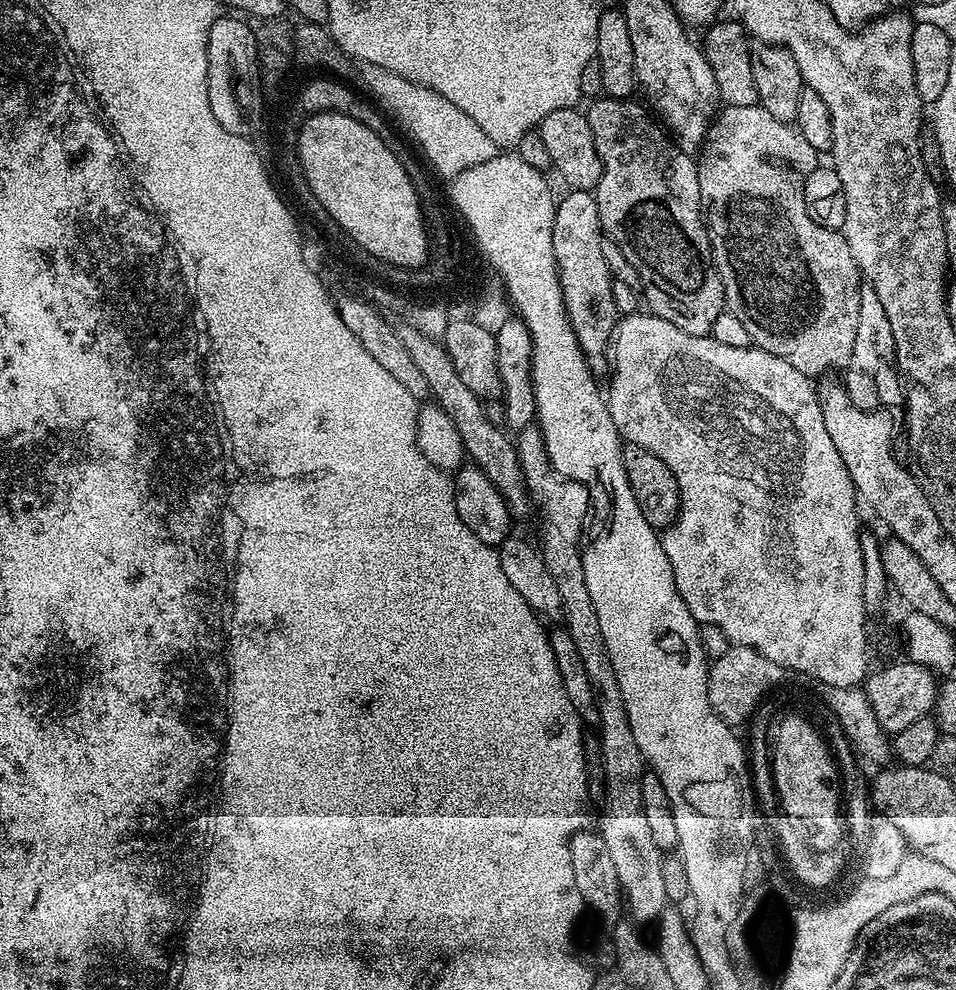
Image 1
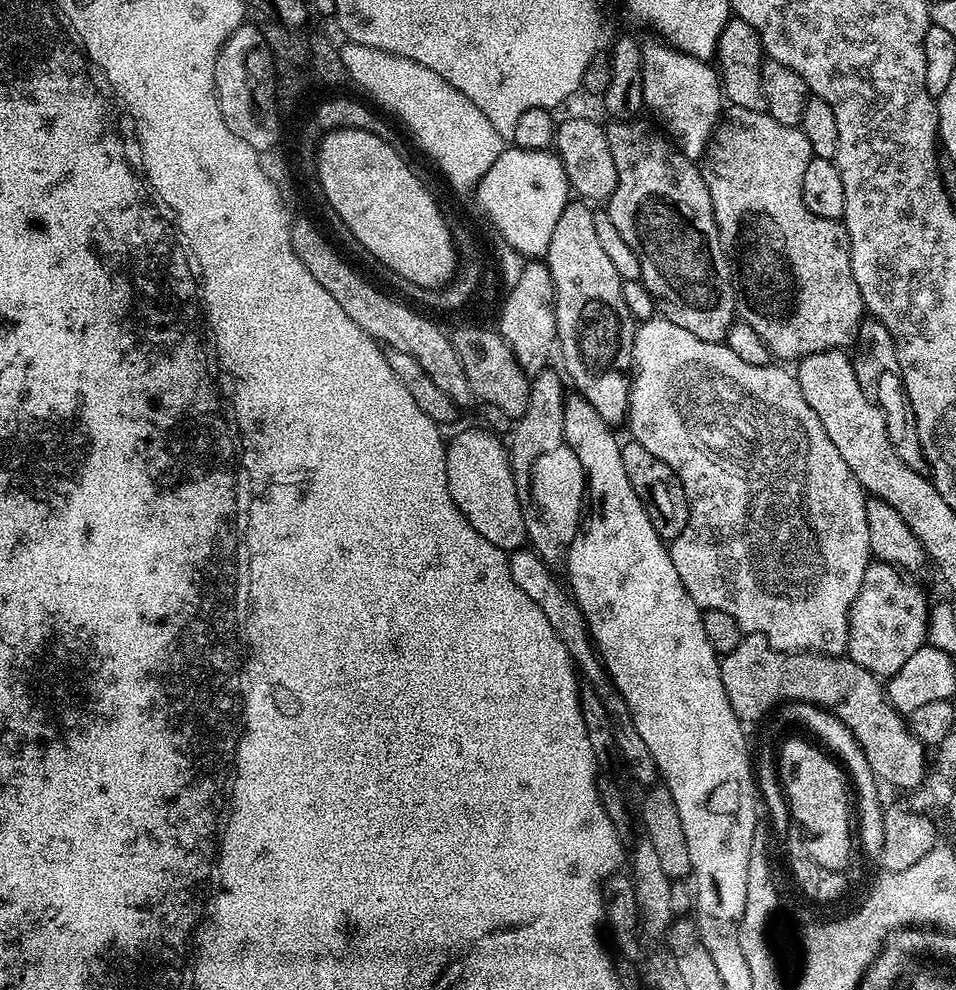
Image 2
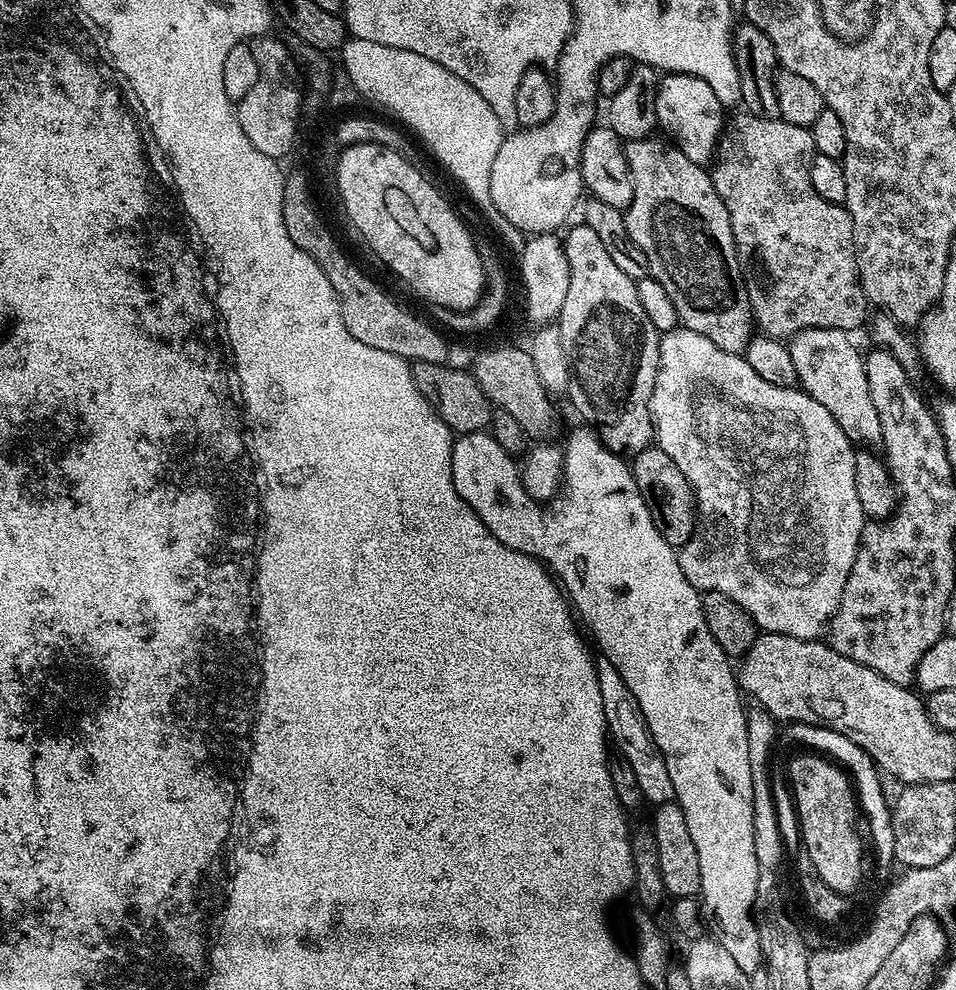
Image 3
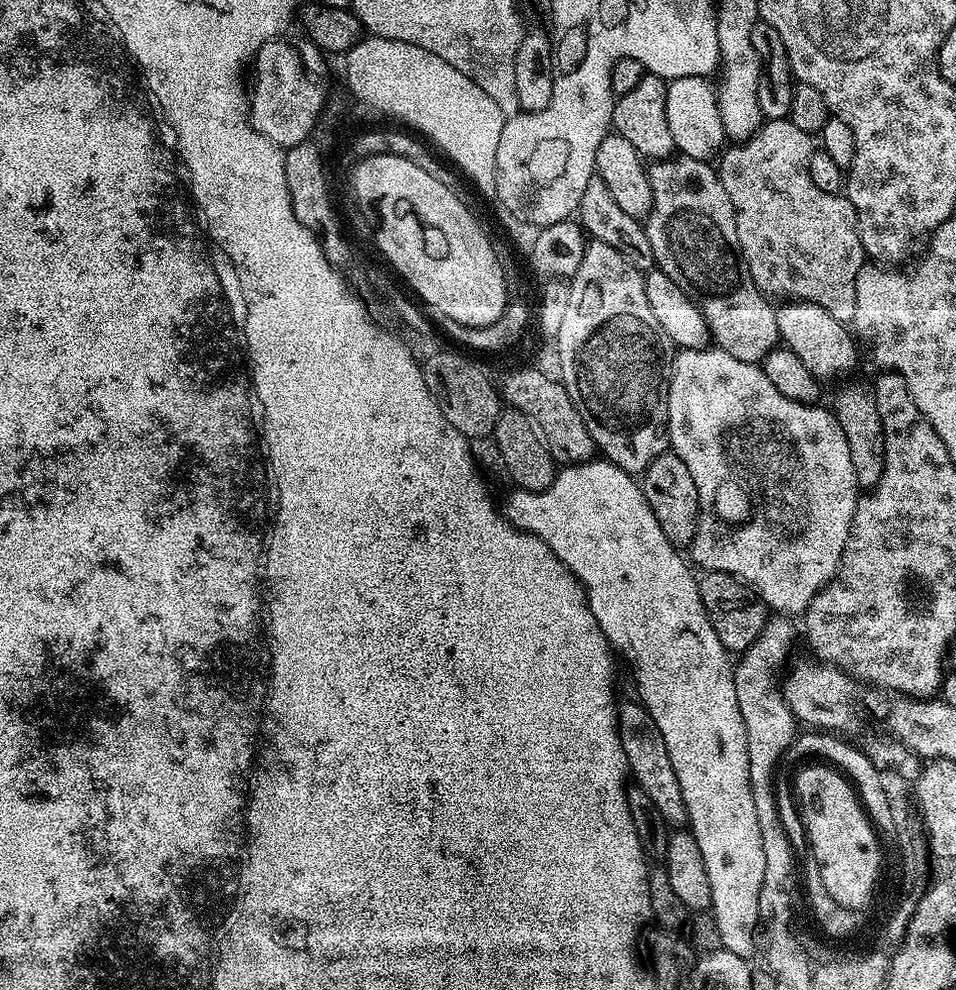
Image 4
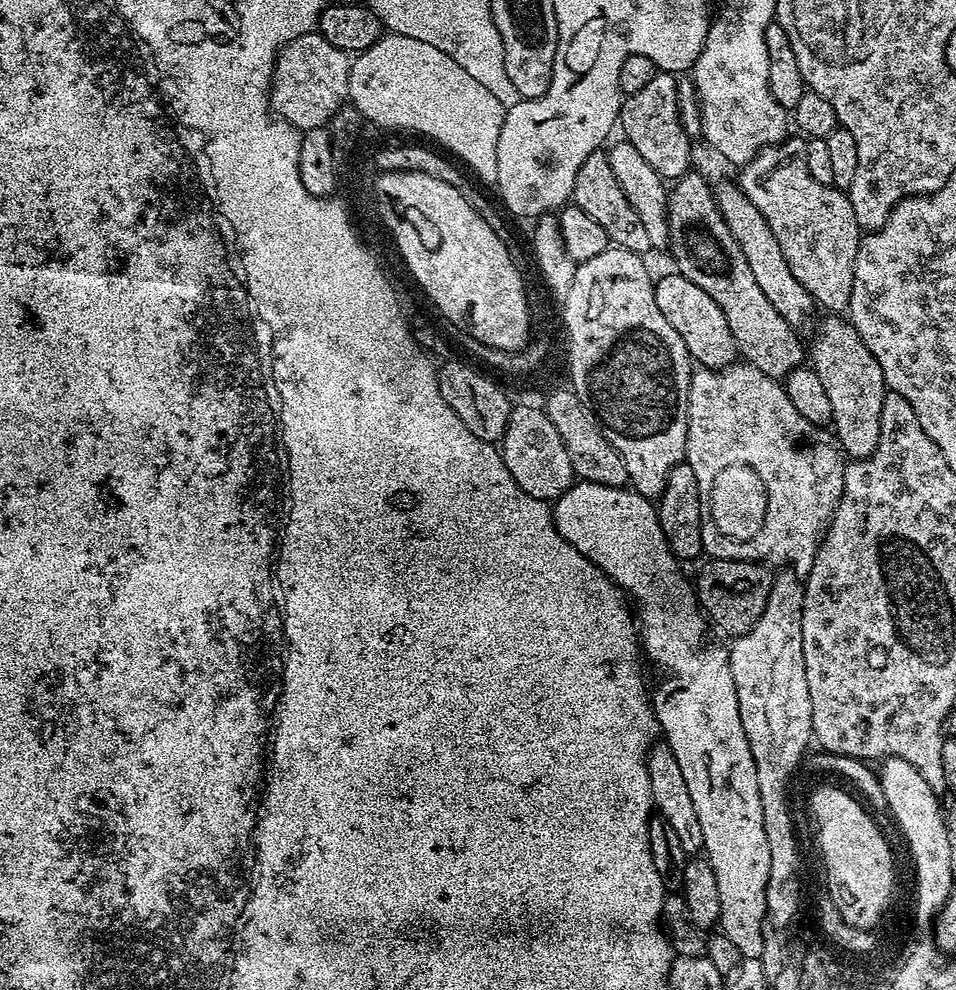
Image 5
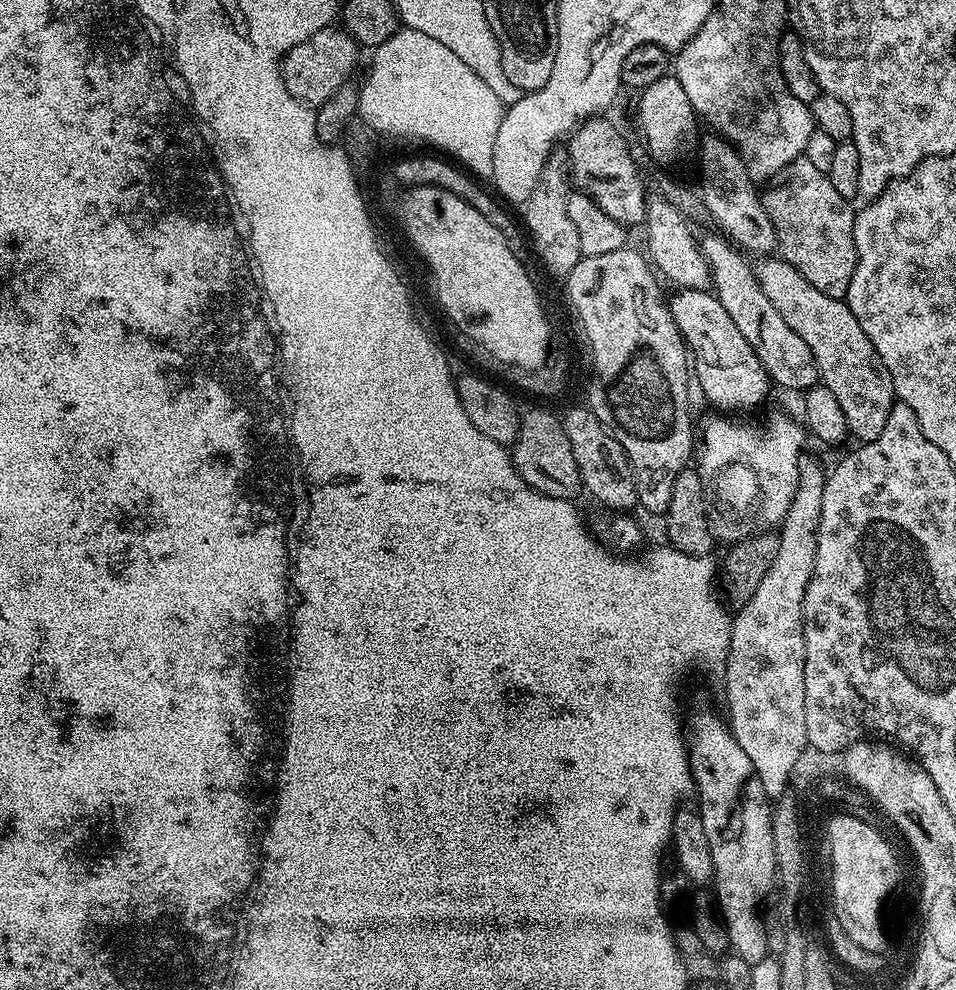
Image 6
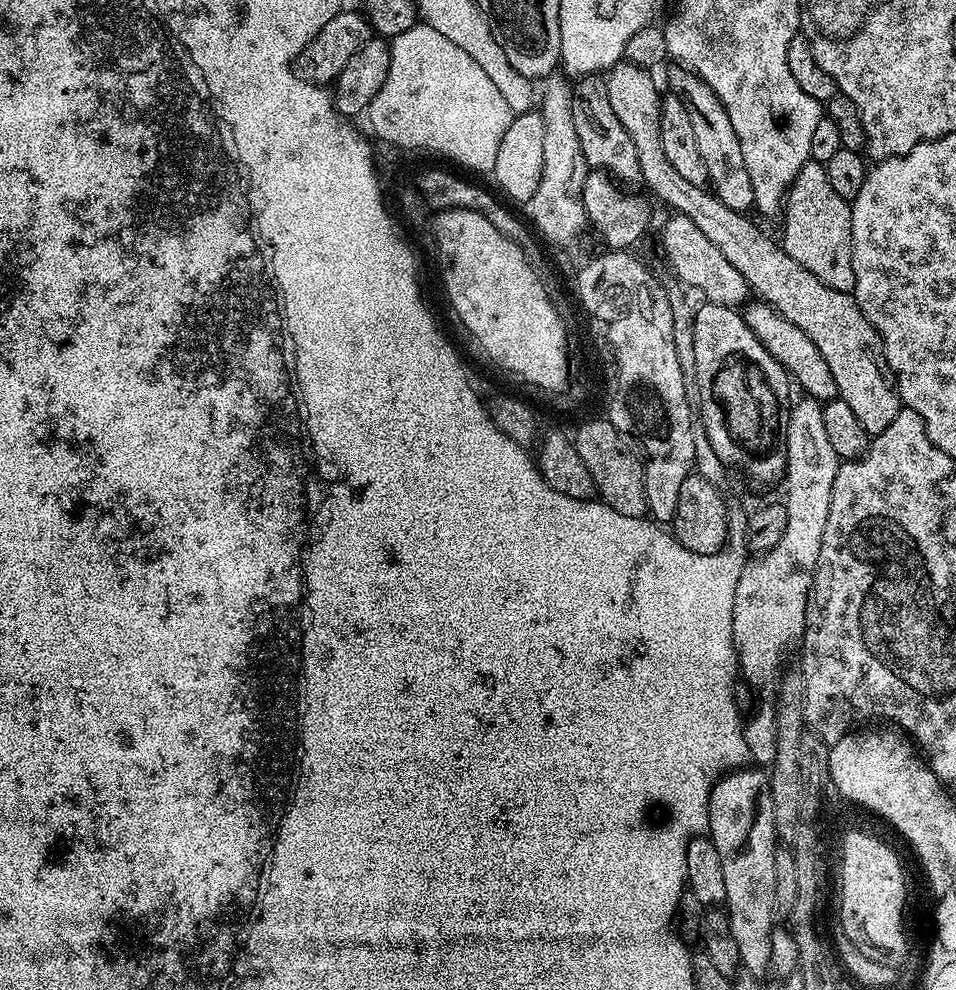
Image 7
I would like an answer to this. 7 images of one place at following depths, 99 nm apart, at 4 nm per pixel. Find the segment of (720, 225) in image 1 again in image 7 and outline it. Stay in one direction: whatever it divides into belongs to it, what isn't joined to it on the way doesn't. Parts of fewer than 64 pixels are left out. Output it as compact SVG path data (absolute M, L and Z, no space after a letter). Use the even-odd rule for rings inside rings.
M809 158L798 170L784 197L783 216L784 229L778 240L786 254L798 266L806 266L818 282L826 282L826 286L839 292L852 292L856 281L852 265L852 206L830 187L823 164Z

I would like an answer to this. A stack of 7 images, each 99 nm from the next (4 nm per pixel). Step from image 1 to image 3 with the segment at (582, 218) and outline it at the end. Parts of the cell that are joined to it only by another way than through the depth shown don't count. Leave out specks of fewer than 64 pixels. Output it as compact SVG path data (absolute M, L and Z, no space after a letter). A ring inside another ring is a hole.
M574 224L562 236L570 262L570 290L566 290L566 302L562 302L558 317L569 362L566 396L572 399L583 423L596 427L595 435L611 452L631 458L654 440L650 402L660 365L661 333L638 302L636 281L622 274L611 252L598 242L598 234L588 224Z

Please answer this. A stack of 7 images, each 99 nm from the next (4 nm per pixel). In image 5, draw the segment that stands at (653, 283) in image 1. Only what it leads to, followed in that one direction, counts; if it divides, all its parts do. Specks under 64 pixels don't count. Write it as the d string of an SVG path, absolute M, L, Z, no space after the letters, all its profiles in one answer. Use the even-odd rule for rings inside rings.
M696 170L689 171L687 176L681 176L679 180L671 185L668 194L668 248L672 252L672 260L675 271L681 276L690 278L690 282L694 282L694 286L702 286L702 290L706 290L706 294L710 294L710 298L714 298L714 302L718 302L718 307L722 309L722 314L726 314L726 326L730 326L730 334L736 343L736 351L742 357L743 363L752 364L758 370L762 370L762 374L766 374L771 380L783 381L796 368L801 367L806 360L806 344L800 341L800 336L793 325L786 322L786 318L782 318L782 314L778 314L778 310L774 310L774 306L770 306L770 298L766 298L766 294L762 294L762 289L758 287L758 282L754 282L754 273L750 270L750 265L746 263L746 254L742 254L742 250L738 246L738 242L734 242L734 234L730 234L730 228L726 226L726 222L722 218L722 214L718 210L718 202L713 185L707 184L702 177L696 173Z

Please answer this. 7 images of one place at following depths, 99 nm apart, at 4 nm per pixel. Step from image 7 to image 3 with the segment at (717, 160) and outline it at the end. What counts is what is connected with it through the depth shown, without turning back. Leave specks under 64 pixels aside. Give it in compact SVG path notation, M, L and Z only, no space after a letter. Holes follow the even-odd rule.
M807 328L795 332L787 341L794 370L798 370L798 384L814 402L822 402L830 410L834 422L842 426L842 434L856 446L876 446L881 443L882 426L874 401L870 399L870 386L866 386L864 356L856 349L853 337L837 328Z

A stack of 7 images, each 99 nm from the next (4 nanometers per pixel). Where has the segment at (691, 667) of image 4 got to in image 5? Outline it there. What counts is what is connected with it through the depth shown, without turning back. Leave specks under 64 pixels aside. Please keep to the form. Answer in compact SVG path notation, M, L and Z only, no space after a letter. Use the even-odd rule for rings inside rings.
M580 480L554 501L554 519L558 534L562 534L562 538L566 538L566 542L570 542L570 546L574 546L585 558L594 562L594 566L598 566L609 576L621 592L627 594L631 599L632 596L636 599L634 616L638 621L638 639L643 655L649 656L658 667L664 668L660 672L664 681L656 689L651 689L650 692L652 713L656 715L656 723L662 733L662 740L664 736L663 743L674 754L674 758L678 758L678 766L682 766L682 778L686 778L686 787L690 789L690 798L694 802L694 810L698 810L698 823L702 826L702 838L704 839L702 852L714 870L714 878L718 878L718 898L722 898L719 931L726 938L730 938L730 942L734 942L734 947L739 950L743 959L760 960L763 957L763 952L764 955L766 952L766 946L764 950L764 924L766 928L768 914L766 886L770 878L770 846L766 842L766 830L762 830L762 798L758 798L758 770L754 766L754 758L750 754L750 742L746 742L746 730L742 730L742 714L738 714L738 696L734 686L734 676L730 674L730 666L728 665L728 648L725 645L715 644L714 641L708 640L709 621L701 609L700 601L696 598L693 581L684 577L683 570L679 568L681 565L678 563L677 556L673 554L666 542L666 534L662 534L660 514L653 501L632 491L631 487L628 486L615 488L614 486L595 484L589 480Z

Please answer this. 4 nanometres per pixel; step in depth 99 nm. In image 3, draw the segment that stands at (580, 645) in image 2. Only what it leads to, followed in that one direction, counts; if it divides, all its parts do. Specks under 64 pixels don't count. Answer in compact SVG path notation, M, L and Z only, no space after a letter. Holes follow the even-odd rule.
M603 658L596 660L596 673L598 674L598 691L602 694L602 710L608 723L608 735L615 751L620 752L630 762L638 786L647 803L655 806L658 804L671 804L675 801L676 791L674 782L670 782L670 770L666 770L666 758L662 758L662 750L654 742L646 722L642 718L642 710L638 706L638 698L630 694L630 686L622 682L622 674L614 670L609 660Z

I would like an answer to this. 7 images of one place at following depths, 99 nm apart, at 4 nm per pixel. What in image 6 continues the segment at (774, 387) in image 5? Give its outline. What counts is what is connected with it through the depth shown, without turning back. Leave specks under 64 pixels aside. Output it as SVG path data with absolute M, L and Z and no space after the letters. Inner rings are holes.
M712 414L708 421L704 424L704 437L699 437L698 440L698 460L700 456L700 464L698 463L698 471L702 482L704 483L704 495L708 502L710 509L710 520L714 525L714 532L717 537L729 536L729 541L735 542L743 539L744 537L750 537L755 533L766 532L775 529L777 526L784 523L784 516L787 515L790 510L790 506L794 502L794 494L798 490L800 485L800 465L802 463L802 455L800 451L804 448L804 436L806 432L799 423L795 424L788 416L772 416L765 424L735 424L735 419L729 418L724 414Z

